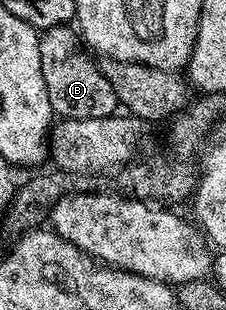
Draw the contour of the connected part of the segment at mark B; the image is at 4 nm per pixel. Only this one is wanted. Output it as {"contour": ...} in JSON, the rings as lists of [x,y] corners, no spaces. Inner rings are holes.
{"contour":[[[72,25],[52,26],[40,35],[39,64],[43,84],[47,86],[47,100],[51,104],[54,115],[58,119],[74,118],[75,120],[95,120],[96,118],[111,118],[118,113],[119,103],[115,96],[115,88],[107,84],[100,65],[95,61],[94,55],[83,48],[83,39]]]}

